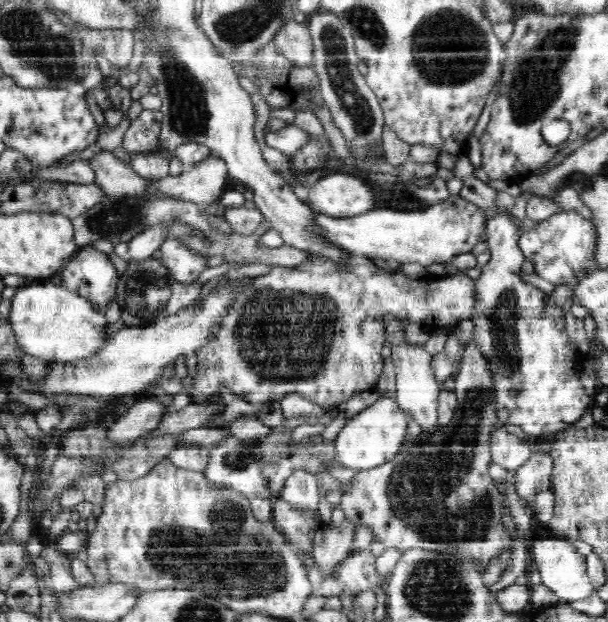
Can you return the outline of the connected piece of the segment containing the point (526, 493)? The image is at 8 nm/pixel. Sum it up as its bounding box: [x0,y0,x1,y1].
[515,452,553,501]

